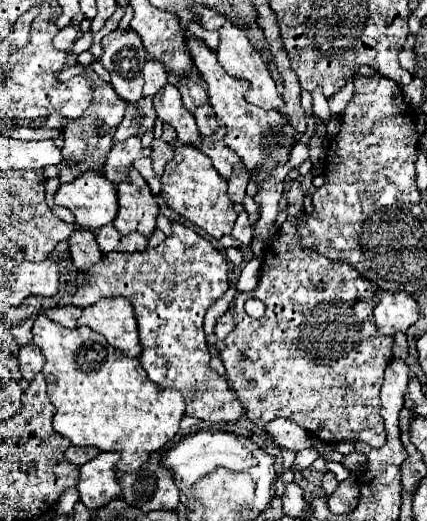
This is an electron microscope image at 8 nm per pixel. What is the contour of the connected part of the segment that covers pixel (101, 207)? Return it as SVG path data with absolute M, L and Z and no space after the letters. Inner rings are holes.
M86 171L70 183L62 183L54 195L54 203L70 209L76 225L96 231L116 217L116 189L104 175Z

